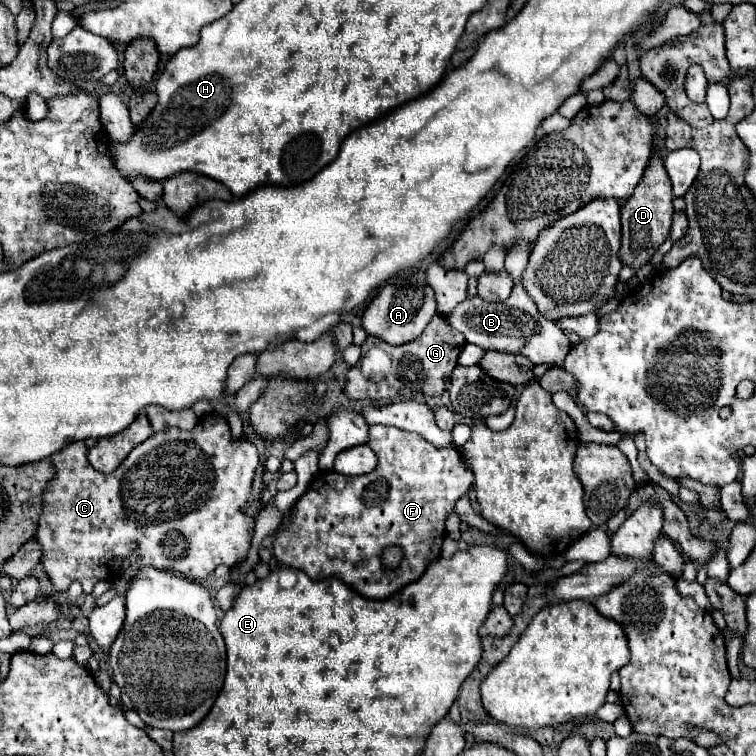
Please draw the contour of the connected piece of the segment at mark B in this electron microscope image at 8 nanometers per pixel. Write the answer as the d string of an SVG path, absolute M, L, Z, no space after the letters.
M518 242L518 246L514 246L514 250L506 254L506 272L514 280L512 294L506 302L486 302L486 300L480 300L478 296L472 300L466 298L464 304L458 304L454 312L450 312L446 318L456 330L464 334L468 344L476 344L486 350L494 348L500 352L522 354L530 358L534 364L544 362L552 366L562 366L564 358L570 352L570 340L566 338L566 334L558 328L554 320L548 320L546 316L540 314L534 300L522 286L522 272L526 270L526 262L530 256L528 252L530 252L528 246L522 246L522 242Z

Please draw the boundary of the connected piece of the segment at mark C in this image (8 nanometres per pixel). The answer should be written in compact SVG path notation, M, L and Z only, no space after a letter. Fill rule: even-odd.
M210 414L206 418L200 418L200 422L196 424L194 430L190 432L182 432L182 430L166 430L166 432L158 432L158 434L152 434L146 442L142 442L140 446L136 446L128 458L112 472L112 474L104 474L104 472L98 472L90 462L88 462L88 448L84 442L74 442L70 446L66 446L66 450L60 450L58 454L52 454L52 468L54 468L54 478L50 480L50 484L46 486L44 494L42 494L42 512L40 512L40 522L38 522L38 532L36 532L36 540L40 542L42 546L42 566L54 586L56 592L66 592L68 586L72 582L80 582L82 588L84 588L84 594L90 594L94 584L98 580L116 580L120 574L122 574L122 568L124 568L124 560L126 556L130 554L130 546L132 542L138 542L138 548L140 548L140 564L138 568L156 568L156 570L168 570L168 572L174 572L174 574L182 574L190 580L206 580L212 570L218 566L218 564L226 564L226 566L234 566L238 560L246 558L248 550L250 550L250 530L254 528L254 518L246 516L240 508L246 506L246 502L250 500L250 492L252 492L252 478L254 478L254 470L258 466L258 452L256 452L256 446L248 440L242 438L242 442L232 442L232 436L230 436L230 426L226 424L226 420L218 414ZM172 532L180 532L186 540L188 540L188 550L186 550L186 556L172 556L168 552L162 550L162 538L166 534L172 534Z

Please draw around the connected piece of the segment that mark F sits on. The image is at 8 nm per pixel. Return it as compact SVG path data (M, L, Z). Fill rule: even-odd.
M370 426L368 446L378 456L378 466L370 474L342 476L334 470L318 470L314 474L308 490L296 500L290 522L280 526L274 534L274 556L280 564L306 572L312 580L338 576L364 598L382 600L408 582L418 580L426 566L440 558L442 540L446 536L444 522L454 512L456 502L468 494L474 478L462 464L456 446L450 450L438 450L424 438L418 438L418 434L402 432L394 426ZM386 546L402 546L404 550L404 560L396 570L384 568L380 562L380 554Z

